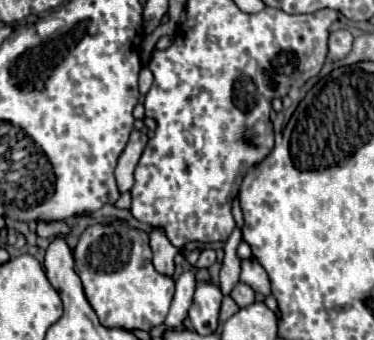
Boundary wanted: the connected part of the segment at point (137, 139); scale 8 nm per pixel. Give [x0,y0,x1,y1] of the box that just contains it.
[115,130,147,192]

